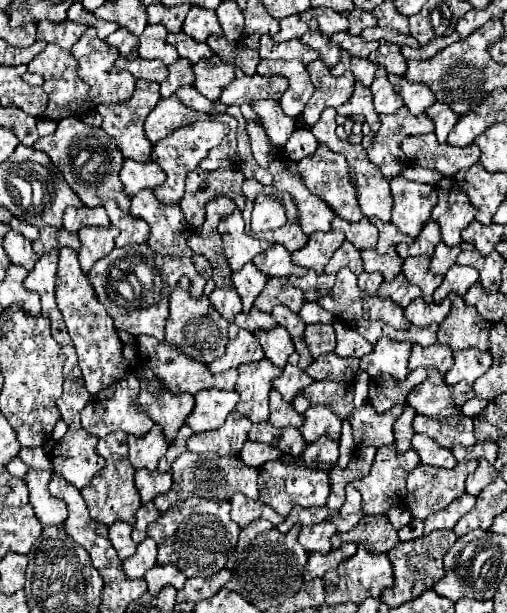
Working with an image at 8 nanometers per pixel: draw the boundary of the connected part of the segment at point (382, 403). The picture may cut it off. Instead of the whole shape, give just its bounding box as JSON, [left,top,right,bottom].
[368,368,426,412]

